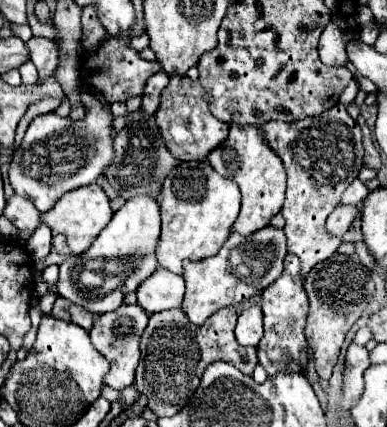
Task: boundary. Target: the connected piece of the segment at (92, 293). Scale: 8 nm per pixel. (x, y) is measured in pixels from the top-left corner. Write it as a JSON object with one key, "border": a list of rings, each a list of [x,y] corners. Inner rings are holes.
{"border":[[[136,195],[118,209],[112,221],[102,229],[92,247],[80,257],[70,257],[60,265],[58,295],[92,311],[108,313],[122,305],[124,293],[136,291],[156,269],[156,247],[160,239],[160,205],[150,195]],[[104,283],[112,283],[112,291],[104,291]]]}

